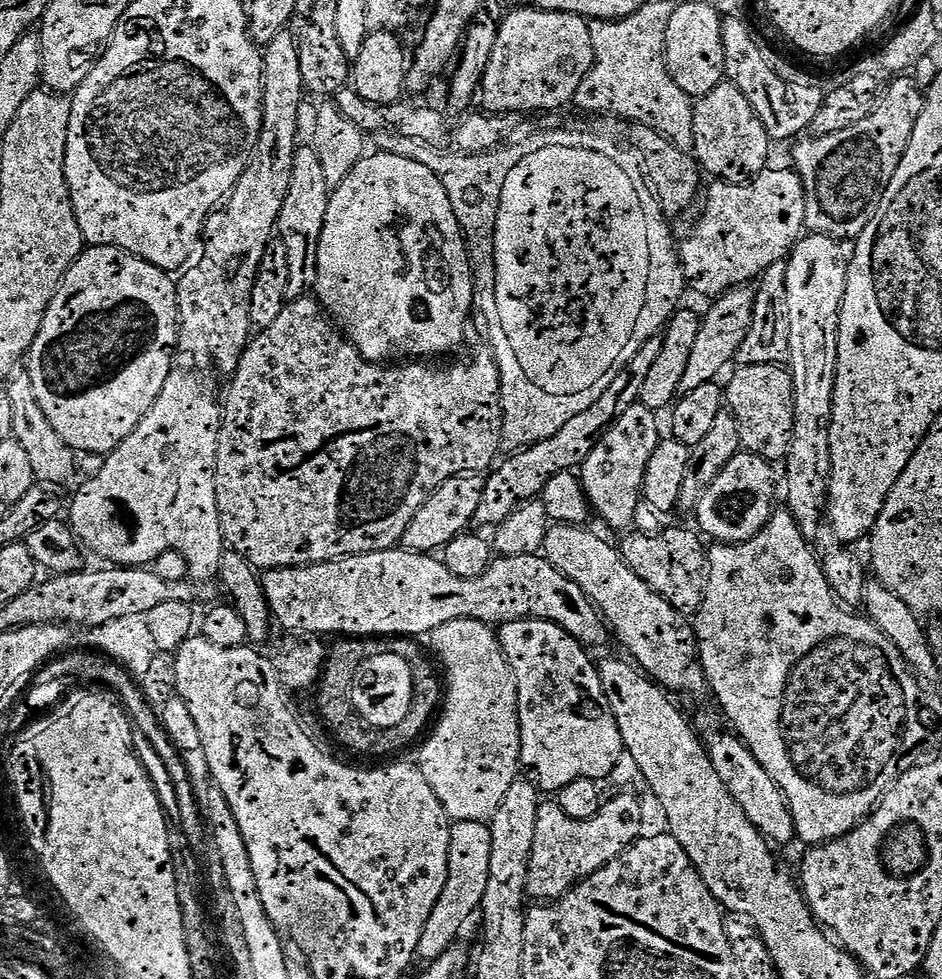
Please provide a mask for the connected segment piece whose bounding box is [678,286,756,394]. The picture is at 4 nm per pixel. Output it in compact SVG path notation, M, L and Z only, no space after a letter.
M748 286L729 288L722 296L711 301L712 309L703 313L698 338L694 338L694 346L690 350L690 358L686 362L686 370L679 373L678 388L687 393L715 381L719 372L729 363L735 361L742 342L746 342L746 334L752 325L752 315L756 305L756 292Z

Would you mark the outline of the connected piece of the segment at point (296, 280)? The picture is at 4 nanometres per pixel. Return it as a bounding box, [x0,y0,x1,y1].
[276,147,330,297]

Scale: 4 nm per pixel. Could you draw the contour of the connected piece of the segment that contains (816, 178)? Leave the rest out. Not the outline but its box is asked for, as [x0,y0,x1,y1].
[794,75,925,242]

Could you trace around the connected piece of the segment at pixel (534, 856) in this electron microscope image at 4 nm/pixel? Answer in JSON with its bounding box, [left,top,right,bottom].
[527,790,644,901]

